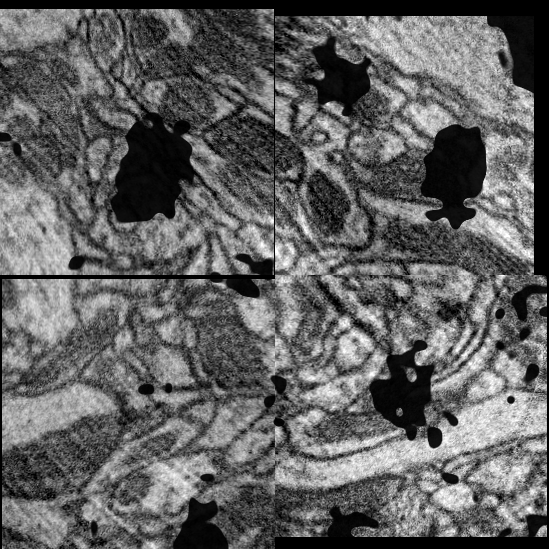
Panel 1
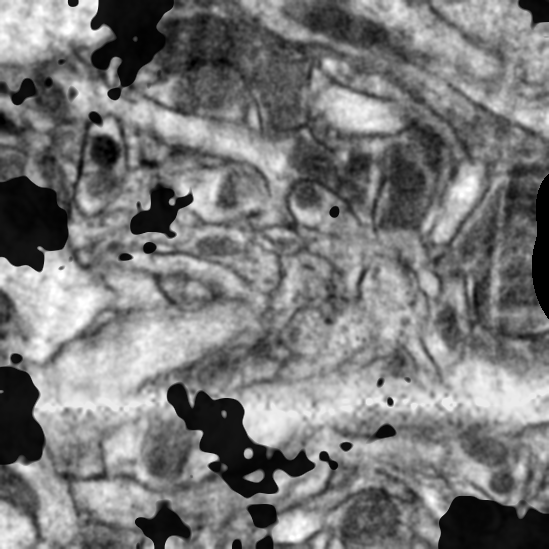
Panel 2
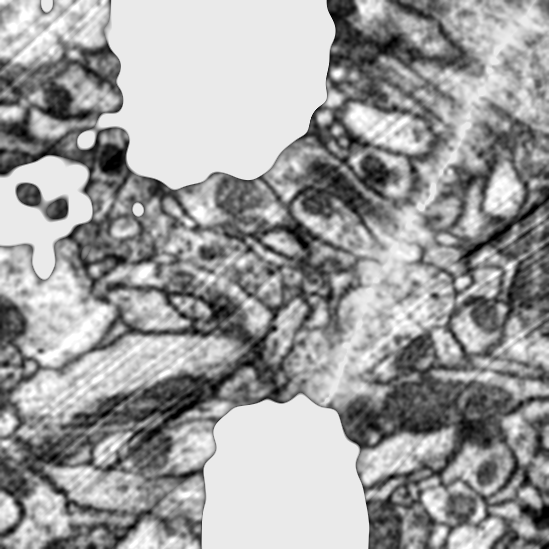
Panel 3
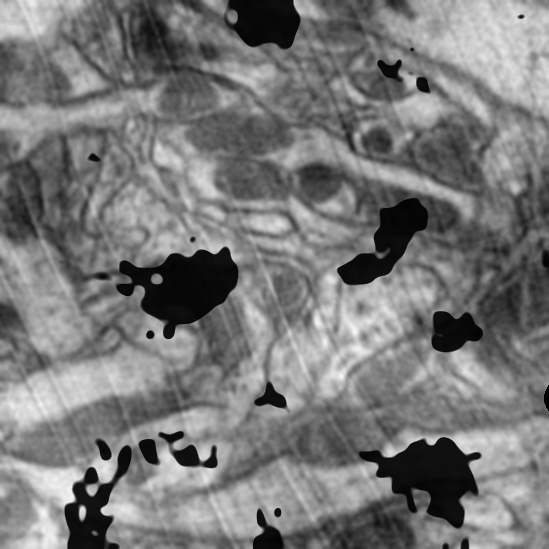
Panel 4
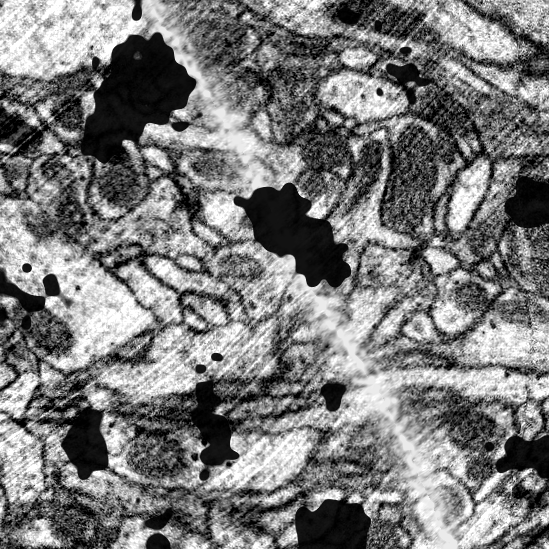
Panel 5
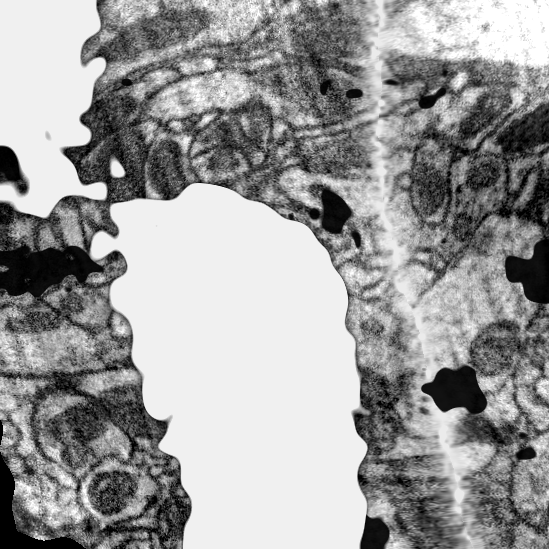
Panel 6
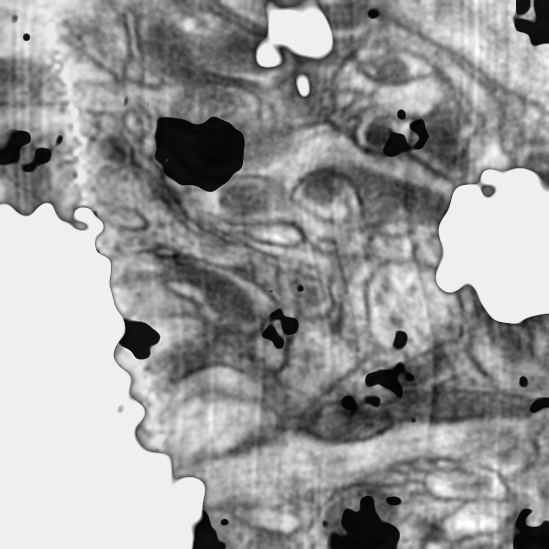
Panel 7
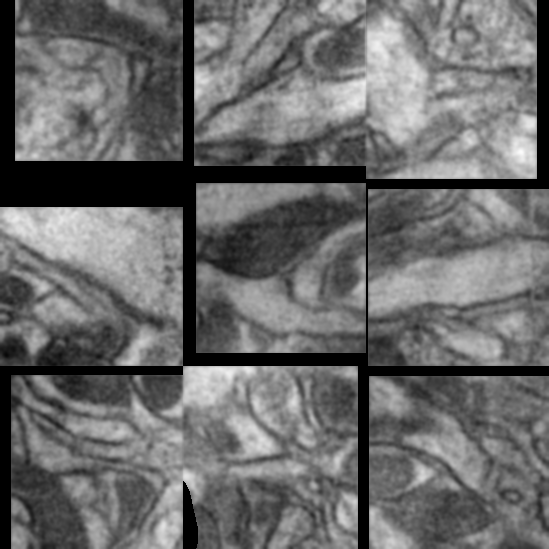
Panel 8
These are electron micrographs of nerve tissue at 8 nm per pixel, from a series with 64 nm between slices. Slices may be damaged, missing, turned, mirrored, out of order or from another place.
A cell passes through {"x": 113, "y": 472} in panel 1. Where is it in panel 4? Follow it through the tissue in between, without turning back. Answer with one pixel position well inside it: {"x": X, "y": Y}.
{"x": 196, "y": 421}

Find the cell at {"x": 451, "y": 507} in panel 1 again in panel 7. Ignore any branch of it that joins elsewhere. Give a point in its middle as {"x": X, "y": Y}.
{"x": 477, "y": 484}

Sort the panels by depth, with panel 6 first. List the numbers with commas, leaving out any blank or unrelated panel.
6, 5, 2, 3, 7, 4, 8, 1

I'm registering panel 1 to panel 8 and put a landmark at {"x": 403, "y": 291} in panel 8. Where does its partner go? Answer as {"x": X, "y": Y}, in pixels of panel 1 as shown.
{"x": 396, "y": 454}

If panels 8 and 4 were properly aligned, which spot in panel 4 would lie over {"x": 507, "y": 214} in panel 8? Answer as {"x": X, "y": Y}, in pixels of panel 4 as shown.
{"x": 500, "y": 391}

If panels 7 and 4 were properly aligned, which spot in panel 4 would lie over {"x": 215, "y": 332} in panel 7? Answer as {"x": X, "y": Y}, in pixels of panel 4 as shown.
{"x": 203, "y": 365}

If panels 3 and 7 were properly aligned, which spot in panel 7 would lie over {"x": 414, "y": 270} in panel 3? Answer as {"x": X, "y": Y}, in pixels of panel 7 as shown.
{"x": 410, "y": 271}

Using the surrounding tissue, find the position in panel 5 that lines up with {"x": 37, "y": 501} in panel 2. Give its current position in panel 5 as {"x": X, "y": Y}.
{"x": 7, "y": 476}

